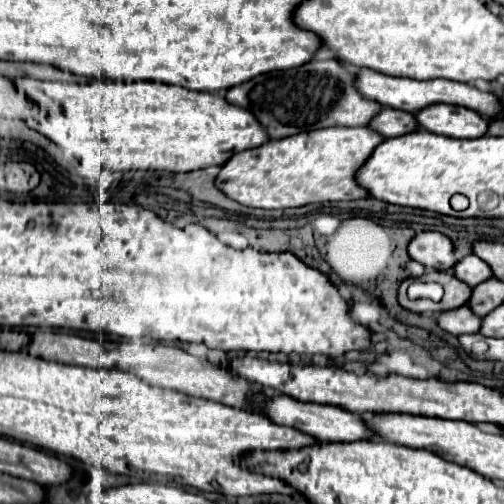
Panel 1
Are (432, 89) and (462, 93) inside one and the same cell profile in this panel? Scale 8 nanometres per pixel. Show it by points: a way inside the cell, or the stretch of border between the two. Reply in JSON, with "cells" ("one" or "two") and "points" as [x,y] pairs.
{"cells":"one","points":[[442,83]]}

